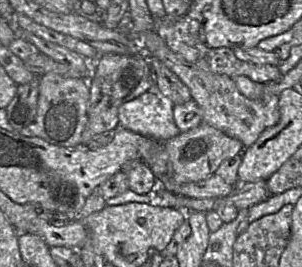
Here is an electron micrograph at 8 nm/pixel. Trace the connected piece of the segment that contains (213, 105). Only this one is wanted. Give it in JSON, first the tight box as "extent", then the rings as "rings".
{"extent":[139,30,279,148],"rings":[[[155,30],[139,34],[139,41],[148,52],[160,59],[190,90],[192,100],[202,111],[205,124],[242,142],[245,148],[253,145],[259,136],[279,120],[278,97],[251,100],[242,95],[228,75],[203,70],[173,52]]]}

